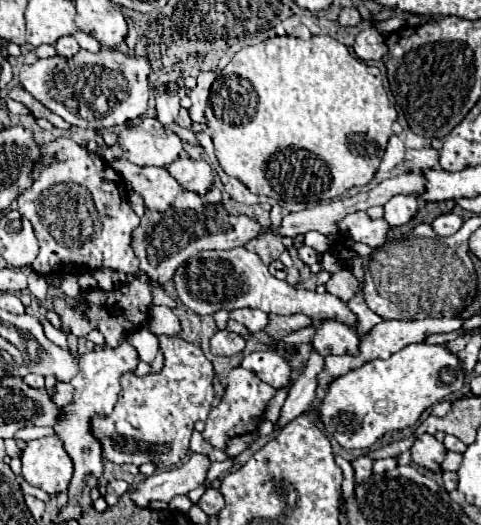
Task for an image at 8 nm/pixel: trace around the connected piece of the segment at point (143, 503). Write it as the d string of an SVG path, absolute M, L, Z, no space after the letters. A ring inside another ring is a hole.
M189 453L189 461L181 467L161 471L135 485L135 493L131 493L131 499L137 507L149 507L151 501L169 503L173 497L187 495L191 489L203 485L203 481L207 479L209 465L211 459L207 455Z

